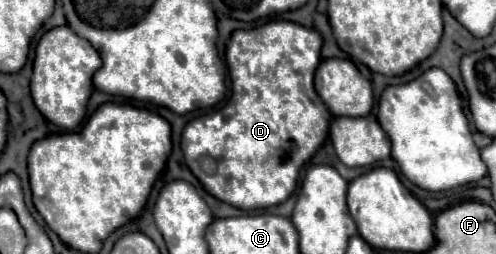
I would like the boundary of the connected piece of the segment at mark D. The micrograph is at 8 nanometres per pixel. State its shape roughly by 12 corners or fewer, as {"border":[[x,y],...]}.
{"border":[[275,20],[227,44],[231,100],[185,164],[241,210],[285,202],[328,137],[321,34]]}

